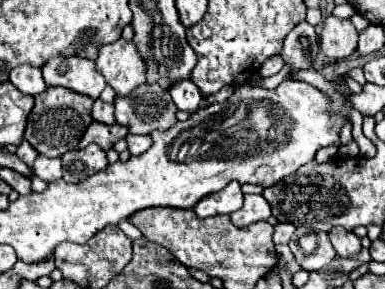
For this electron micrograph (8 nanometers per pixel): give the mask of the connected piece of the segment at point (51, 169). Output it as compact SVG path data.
M39 156L33 164L33 174L45 182L55 182L63 176L61 170L61 158L47 158L47 156Z

